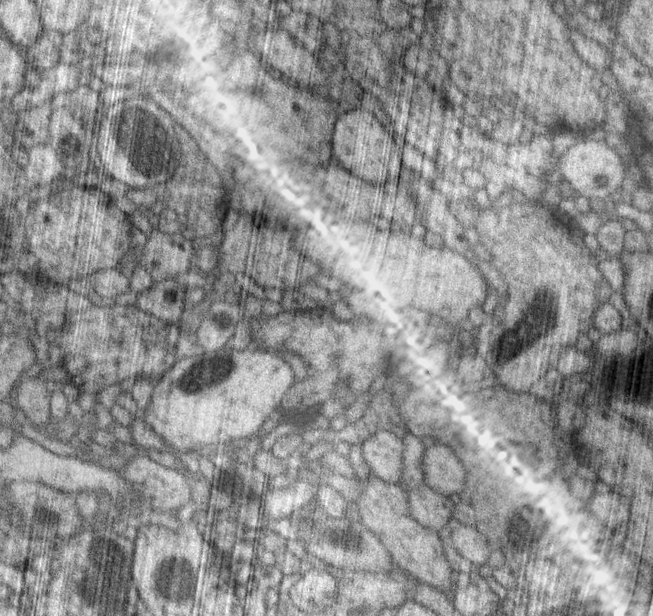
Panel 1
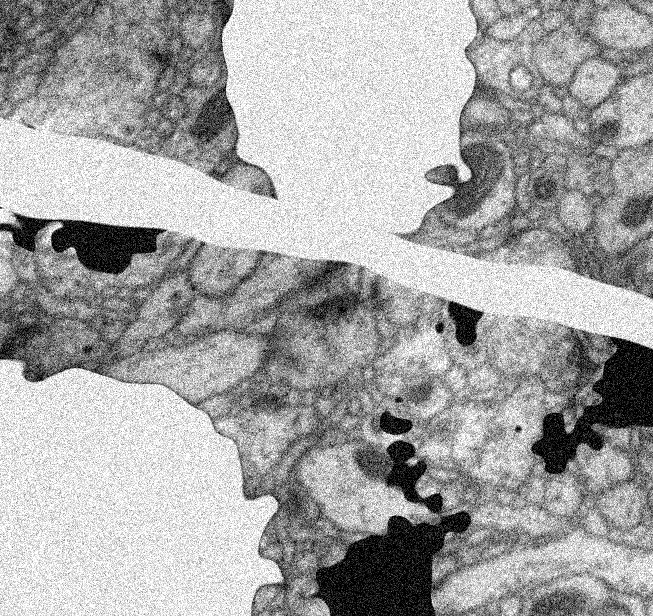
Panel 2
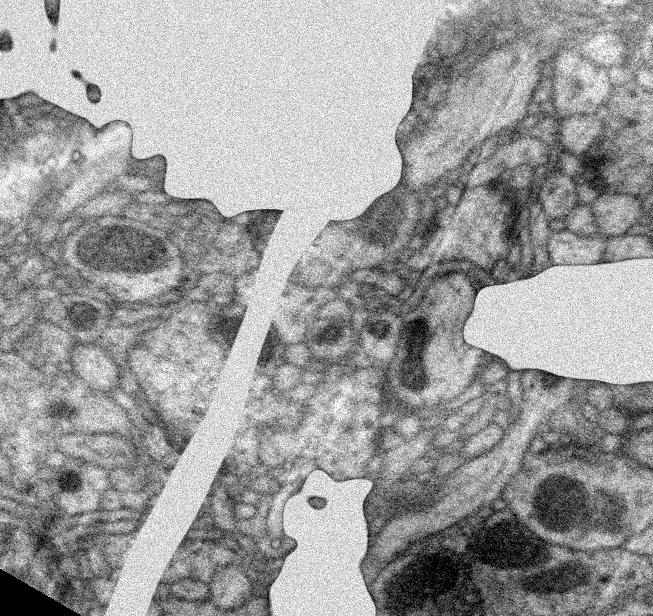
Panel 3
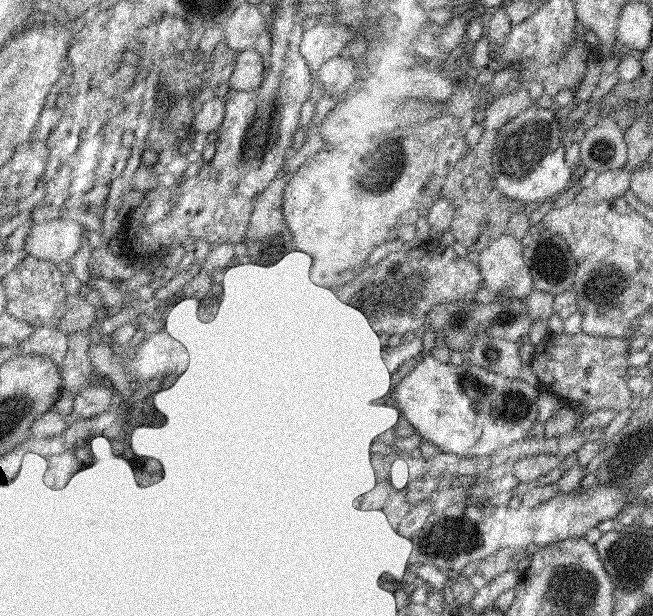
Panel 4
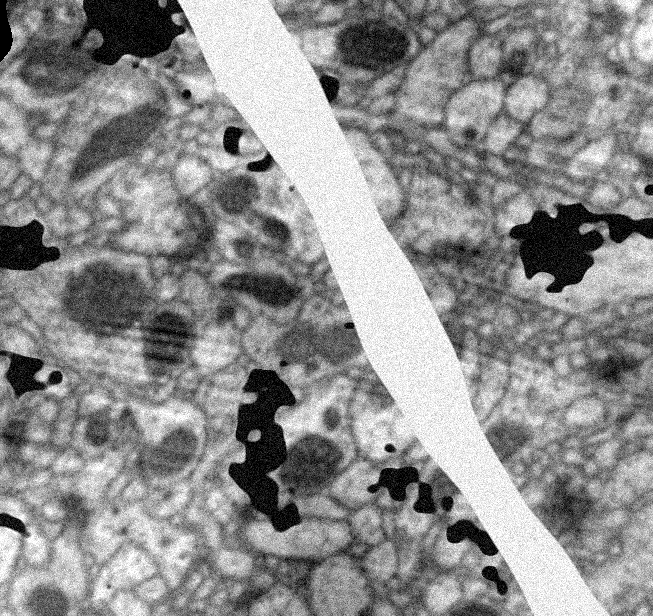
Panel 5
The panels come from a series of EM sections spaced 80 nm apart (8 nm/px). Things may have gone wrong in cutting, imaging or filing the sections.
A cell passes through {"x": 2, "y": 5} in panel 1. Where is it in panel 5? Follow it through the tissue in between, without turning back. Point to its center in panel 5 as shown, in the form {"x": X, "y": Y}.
{"x": 35, "y": 547}

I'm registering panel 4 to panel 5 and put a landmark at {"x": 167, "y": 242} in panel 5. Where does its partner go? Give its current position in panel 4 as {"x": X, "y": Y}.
{"x": 571, "y": 353}

